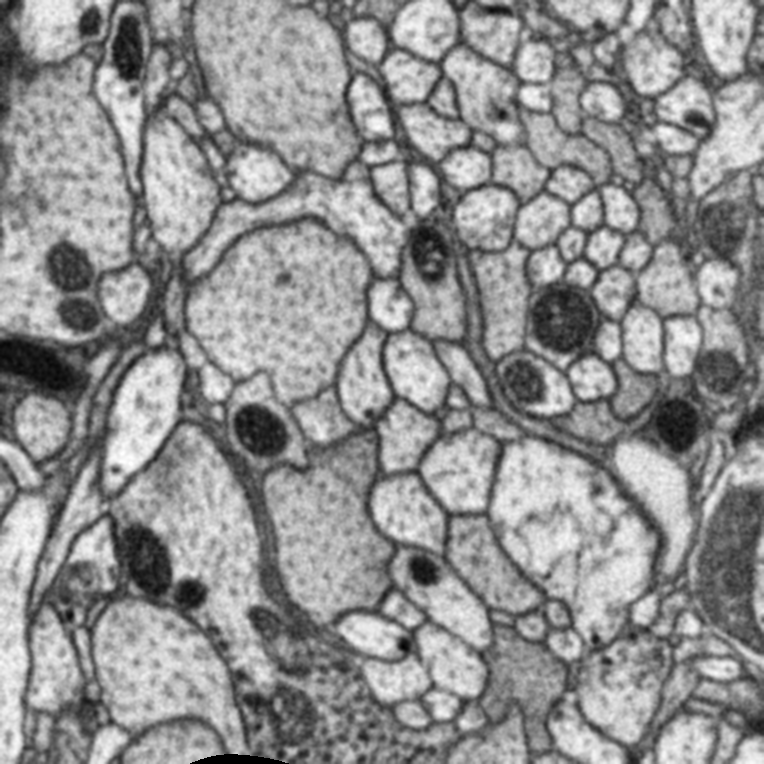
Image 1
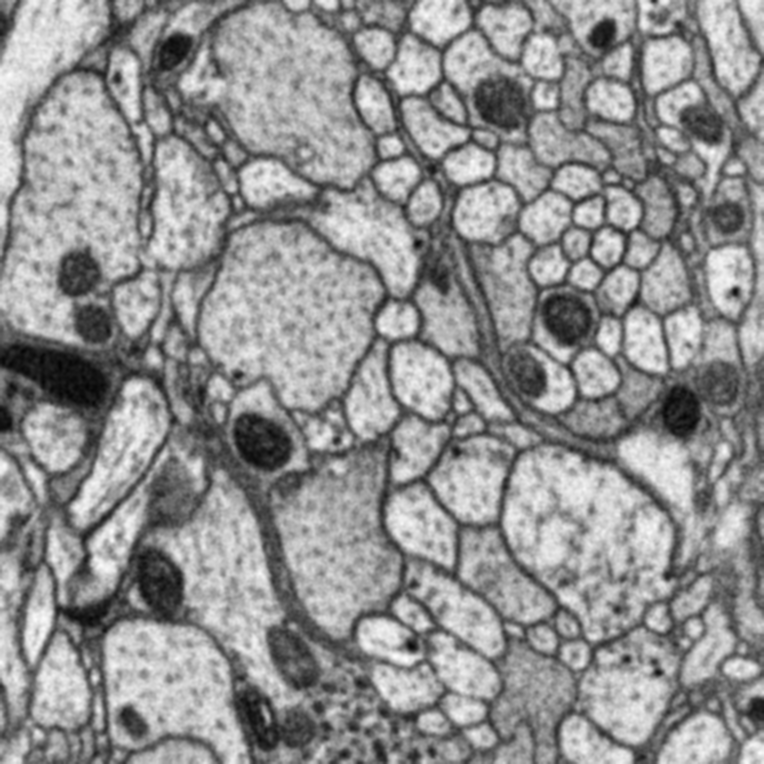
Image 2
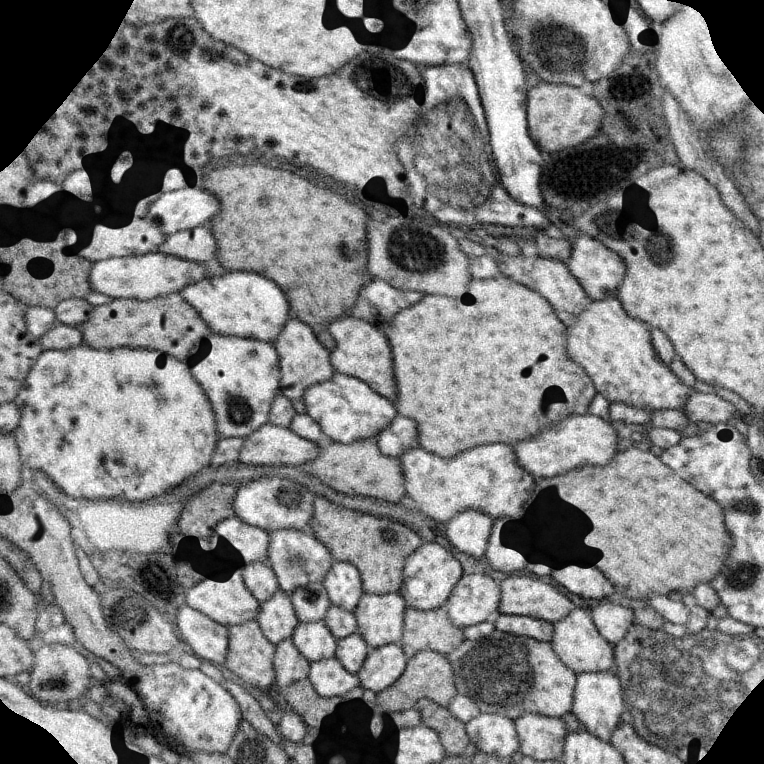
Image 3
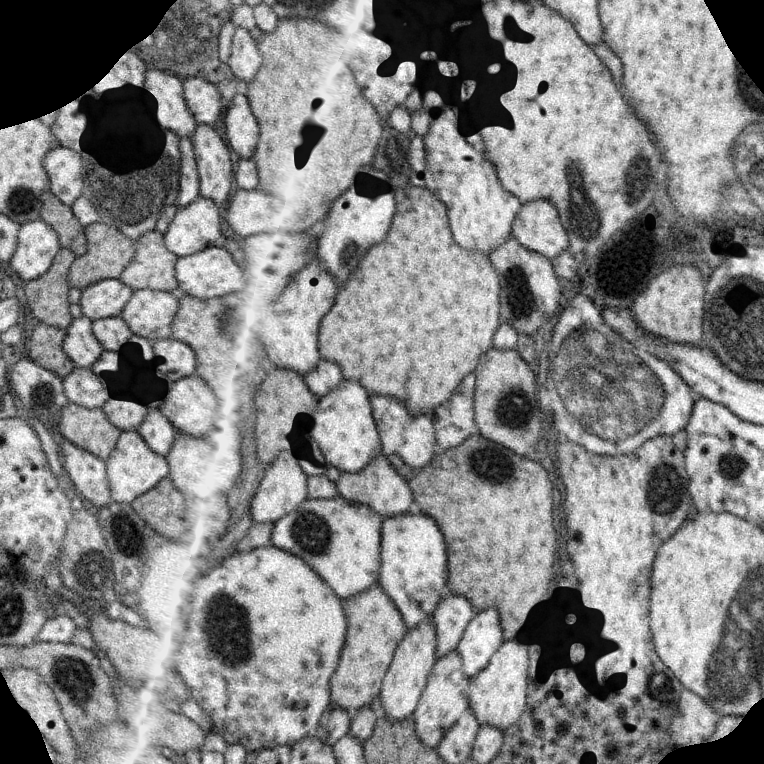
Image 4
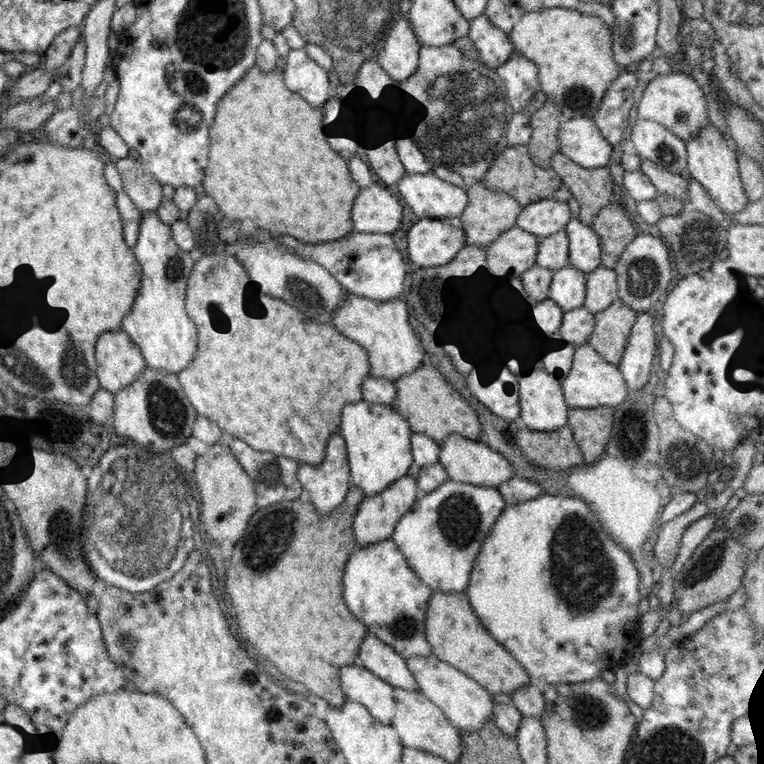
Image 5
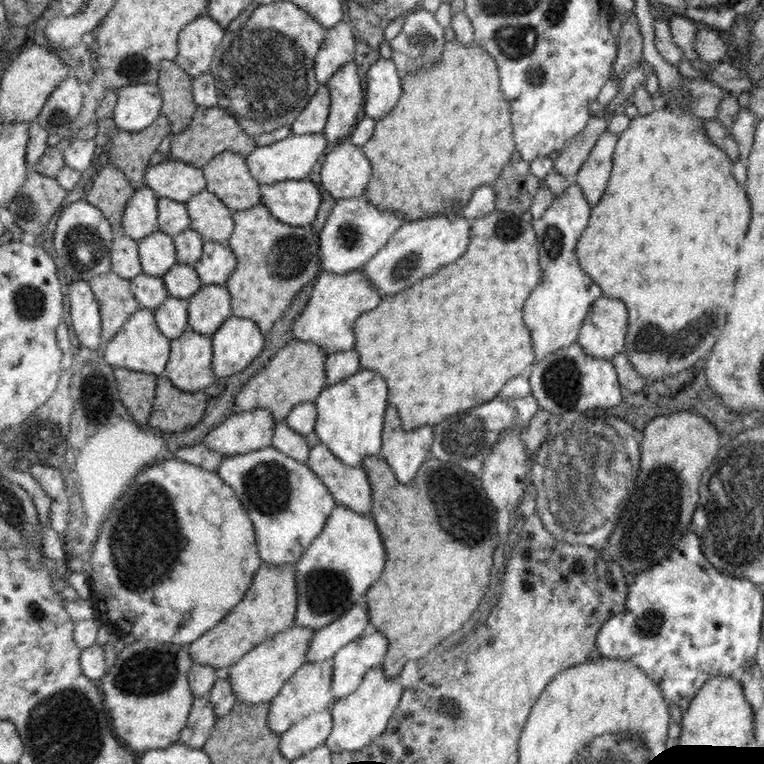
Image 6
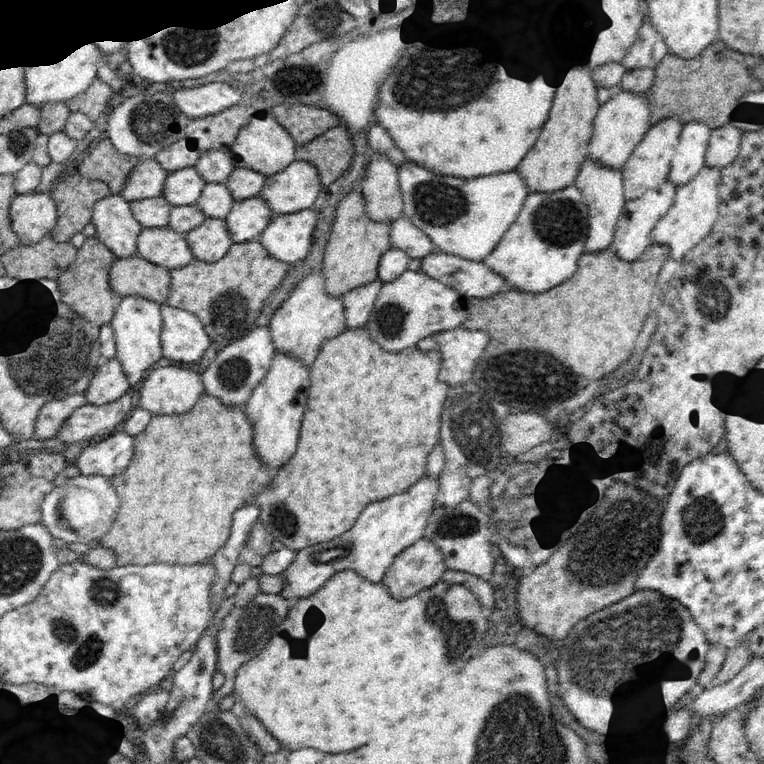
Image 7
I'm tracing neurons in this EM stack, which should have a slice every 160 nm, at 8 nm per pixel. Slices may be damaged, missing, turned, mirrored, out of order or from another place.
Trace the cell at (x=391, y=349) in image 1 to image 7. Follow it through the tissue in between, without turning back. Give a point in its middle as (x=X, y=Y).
(x=407, y=309)

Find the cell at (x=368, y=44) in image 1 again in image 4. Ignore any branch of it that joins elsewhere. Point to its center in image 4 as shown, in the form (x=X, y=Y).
(x=202, y=98)

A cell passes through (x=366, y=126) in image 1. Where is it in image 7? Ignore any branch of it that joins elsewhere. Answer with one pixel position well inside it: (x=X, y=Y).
(x=111, y=455)

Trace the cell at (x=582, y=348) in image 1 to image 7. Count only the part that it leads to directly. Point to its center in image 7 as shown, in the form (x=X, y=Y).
(x=247, y=219)

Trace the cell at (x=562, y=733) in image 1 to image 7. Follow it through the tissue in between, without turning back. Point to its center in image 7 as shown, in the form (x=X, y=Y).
(x=686, y=22)

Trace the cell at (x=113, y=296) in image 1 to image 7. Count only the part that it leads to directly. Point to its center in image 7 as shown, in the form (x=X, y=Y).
(x=418, y=566)

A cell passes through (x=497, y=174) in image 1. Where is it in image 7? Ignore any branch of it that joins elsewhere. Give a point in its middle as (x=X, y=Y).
(x=131, y=275)

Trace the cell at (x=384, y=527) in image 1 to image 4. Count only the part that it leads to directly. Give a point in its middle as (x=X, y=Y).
(x=412, y=574)

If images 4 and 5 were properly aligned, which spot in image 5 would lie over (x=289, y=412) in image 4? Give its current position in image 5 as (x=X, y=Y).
(x=415, y=392)

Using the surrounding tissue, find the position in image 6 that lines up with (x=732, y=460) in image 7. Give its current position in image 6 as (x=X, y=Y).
(x=600, y=676)

